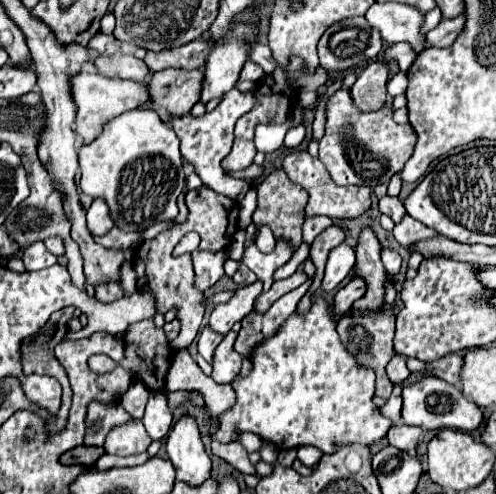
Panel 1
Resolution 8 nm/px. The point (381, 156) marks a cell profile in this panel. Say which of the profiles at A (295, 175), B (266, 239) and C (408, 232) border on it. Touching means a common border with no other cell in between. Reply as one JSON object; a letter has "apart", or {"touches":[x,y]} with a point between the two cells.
{"A":{"touches":[335,181]},"B":"apart","C":"apart"}

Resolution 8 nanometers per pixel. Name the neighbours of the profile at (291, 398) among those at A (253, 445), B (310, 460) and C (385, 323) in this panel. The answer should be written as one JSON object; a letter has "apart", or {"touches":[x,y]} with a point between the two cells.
{"A":{"touches":[253,434]},"B":{"touches":[311,445]},"C":{"touches":[355,355]}}

